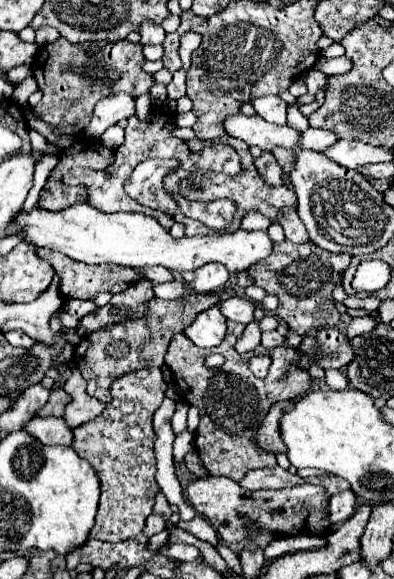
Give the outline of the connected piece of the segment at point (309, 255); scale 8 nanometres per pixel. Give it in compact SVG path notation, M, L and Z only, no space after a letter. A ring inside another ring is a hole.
M289 238L283 244L273 244L273 252L255 262L247 272L253 276L255 284L261 286L267 294L275 294L279 298L277 316L283 318L291 332L285 340L285 346L297 348L303 340L303 334L321 328L335 328L339 324L339 312L333 300L333 290L343 282L343 272L349 266L349 254L333 254L317 248L317 244L303 242L293 244ZM323 260L327 262L323 266Z

